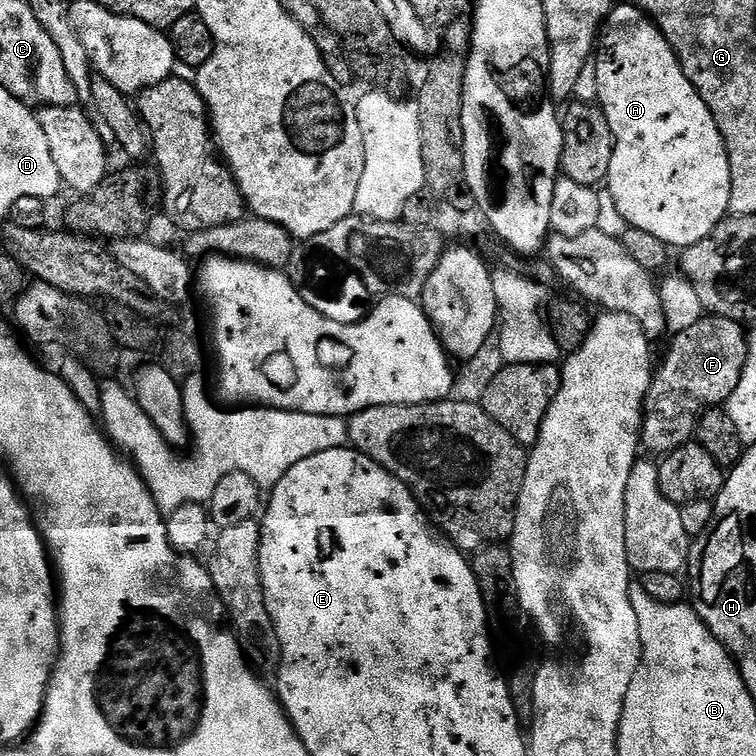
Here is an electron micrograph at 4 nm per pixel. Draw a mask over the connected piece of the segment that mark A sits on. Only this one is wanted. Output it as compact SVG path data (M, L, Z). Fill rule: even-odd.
M630 2L617 3L608 15L606 27L602 32L602 39L598 44L598 51L594 56L594 63L596 65L596 100L600 111L608 119L608 125L612 131L613 156L610 158L606 189L613 196L614 204L616 204L628 226L638 230L646 230L646 234L654 234L654 238L658 238L661 242L667 244L669 249L687 250L693 248L698 242L705 240L730 212L730 190L732 189L730 162L714 114L706 106L706 102L702 102L702 98L690 82L690 78L686 78L686 74L676 57L676 51L672 49L670 42L662 34L662 30L643 10L636 8Z

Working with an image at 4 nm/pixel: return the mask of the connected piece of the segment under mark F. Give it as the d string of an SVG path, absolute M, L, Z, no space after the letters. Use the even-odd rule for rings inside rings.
M705 314L701 320L694 322L694 326L690 326L690 330L675 333L673 340L664 365L655 369L648 397L644 399L644 429L640 432L640 439L643 451L648 454L667 454L689 443L695 437L696 423L700 417L709 410L727 405L748 361L748 332L745 325L725 316Z

